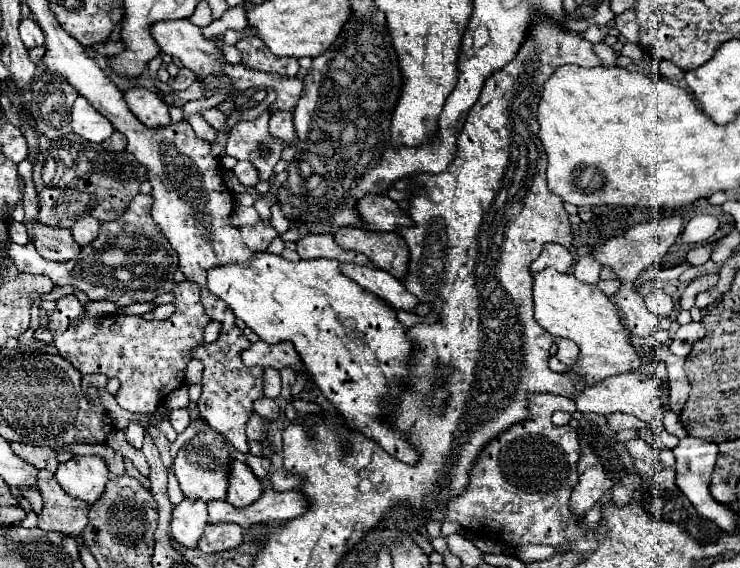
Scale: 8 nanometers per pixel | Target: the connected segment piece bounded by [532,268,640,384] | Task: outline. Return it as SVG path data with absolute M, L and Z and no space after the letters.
M546 268L532 272L532 288L536 322L554 338L568 338L580 346L580 360L568 370L570 374L580 376L576 378L578 384L592 384L640 366L640 358L630 344L628 330L624 330L614 304L598 290L598 286L584 284L572 274Z

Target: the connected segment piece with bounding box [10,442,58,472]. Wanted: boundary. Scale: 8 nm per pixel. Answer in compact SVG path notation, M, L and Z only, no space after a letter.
M10 444L14 454L18 458L22 458L24 462L32 464L38 470L48 470L48 472L56 472L58 460L56 460L56 452L52 448L40 448L40 446L30 446L30 444Z

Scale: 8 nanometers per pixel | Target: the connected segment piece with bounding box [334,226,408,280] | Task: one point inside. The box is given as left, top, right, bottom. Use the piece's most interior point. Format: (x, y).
(387, 250)

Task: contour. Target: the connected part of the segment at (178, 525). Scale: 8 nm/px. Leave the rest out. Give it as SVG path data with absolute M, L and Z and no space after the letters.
M184 498L174 506L170 518L170 532L176 542L188 548L196 548L196 542L206 526L206 504L200 500Z

